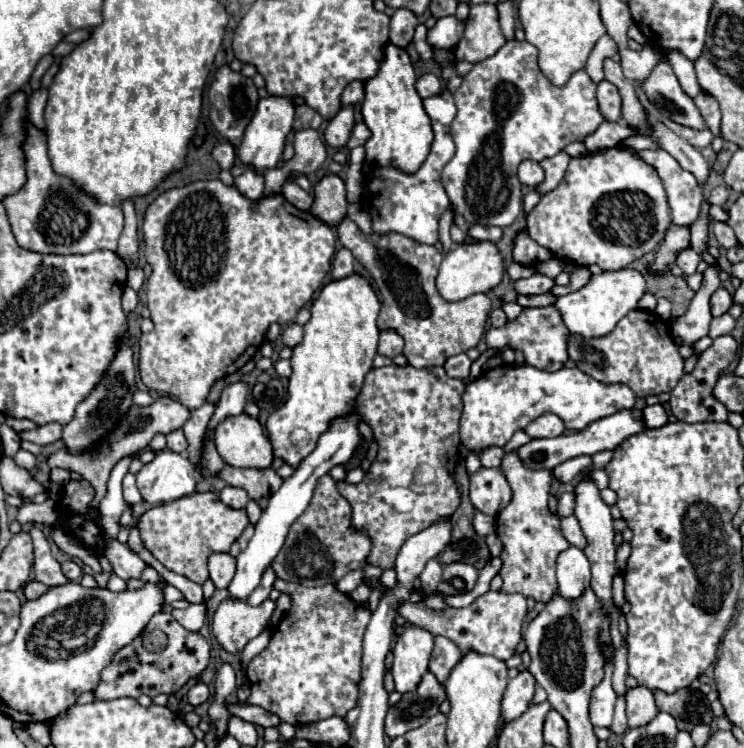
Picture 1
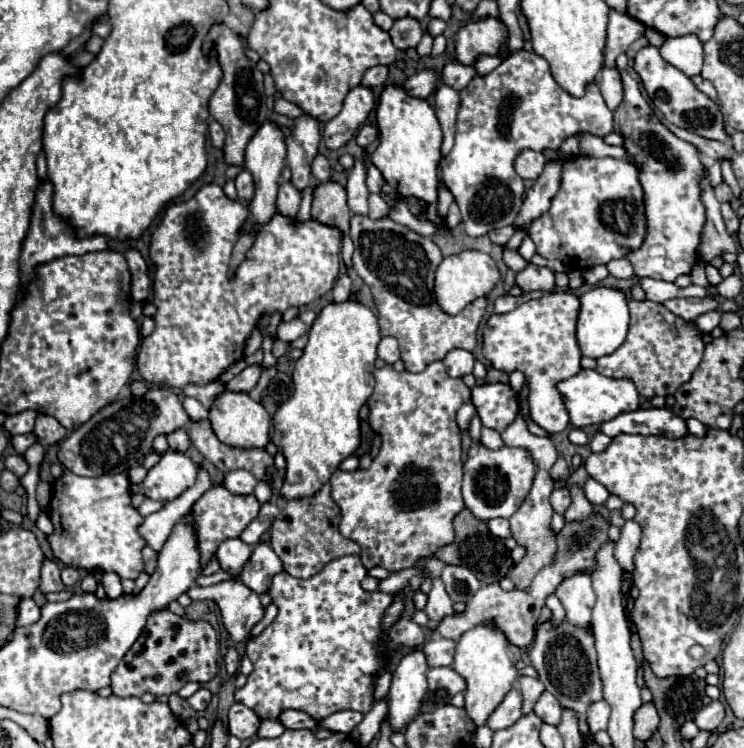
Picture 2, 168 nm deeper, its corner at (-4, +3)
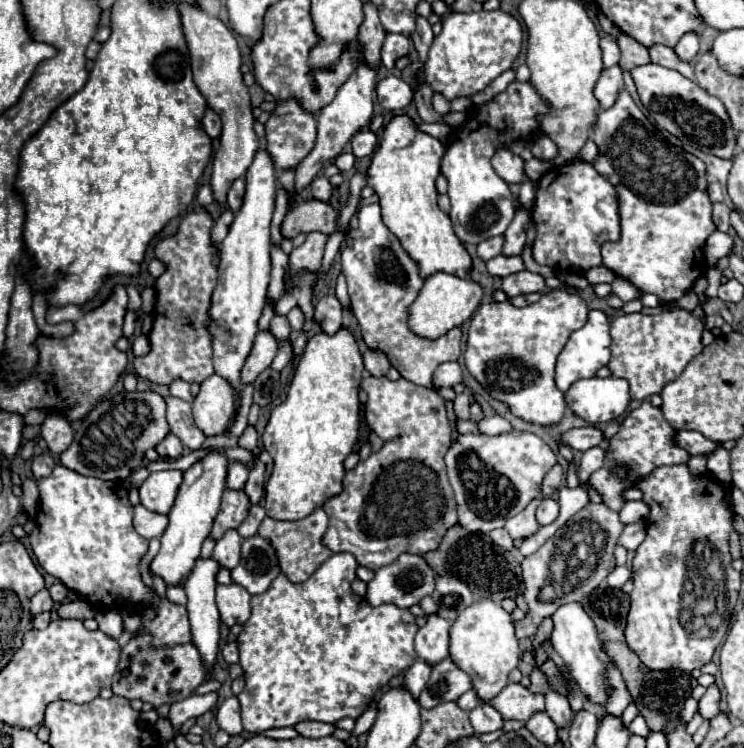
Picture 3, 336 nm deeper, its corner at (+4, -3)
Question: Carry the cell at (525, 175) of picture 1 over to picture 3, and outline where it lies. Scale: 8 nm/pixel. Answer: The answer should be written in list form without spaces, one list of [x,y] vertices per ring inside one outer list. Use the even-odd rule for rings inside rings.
[[[510,150],[496,152],[496,156],[492,156],[492,168],[508,184],[520,184],[522,178],[526,176],[524,174],[524,160],[520,156],[512,154]]]

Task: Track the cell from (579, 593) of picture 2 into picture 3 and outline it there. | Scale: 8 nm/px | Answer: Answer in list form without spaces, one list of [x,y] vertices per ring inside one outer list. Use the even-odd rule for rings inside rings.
[[[570,602],[560,606],[554,614],[554,630],[552,630],[552,644],[556,648],[556,652],[562,656],[562,660],[566,662],[566,666],[570,668],[572,678],[576,680],[576,684],[580,686],[580,694],[596,704],[606,706],[608,712],[612,712],[614,716],[620,716],[624,712],[624,708],[630,702],[630,696],[626,692],[624,680],[620,676],[620,670],[608,660],[606,652],[600,648],[600,638],[598,638],[598,630],[592,622],[592,618],[586,614],[586,610],[582,608],[580,602]],[[604,680],[614,688],[614,692],[608,696],[604,692]]]

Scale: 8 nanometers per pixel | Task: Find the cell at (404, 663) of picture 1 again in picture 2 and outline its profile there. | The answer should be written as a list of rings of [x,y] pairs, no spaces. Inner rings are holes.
[[[420,650],[408,652],[394,670],[388,692],[388,726],[392,732],[404,732],[420,716],[422,698],[428,690],[426,658]]]

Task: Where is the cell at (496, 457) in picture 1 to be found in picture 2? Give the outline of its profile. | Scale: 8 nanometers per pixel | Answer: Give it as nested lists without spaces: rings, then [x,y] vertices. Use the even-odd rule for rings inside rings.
[[[482,426],[482,438],[480,438],[480,442],[482,442],[486,448],[492,448],[492,450],[504,446],[500,434],[498,434],[496,430],[488,430],[486,426]]]

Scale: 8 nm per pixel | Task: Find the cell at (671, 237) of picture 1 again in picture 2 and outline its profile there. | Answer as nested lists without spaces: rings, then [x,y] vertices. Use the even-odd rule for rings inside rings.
[[[622,72],[624,82],[624,102],[614,110],[614,132],[624,138],[622,148],[634,160],[640,170],[640,184],[644,190],[644,214],[648,222],[648,234],[640,248],[626,254],[638,278],[654,278],[674,282],[682,274],[690,274],[692,266],[698,262],[700,232],[706,222],[706,210],[702,204],[700,182],[704,176],[704,166],[700,162],[700,152],[676,138],[652,112],[650,104],[640,92],[640,84]]]

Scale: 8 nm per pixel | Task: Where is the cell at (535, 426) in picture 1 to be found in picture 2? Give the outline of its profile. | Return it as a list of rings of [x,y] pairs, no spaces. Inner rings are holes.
[[[552,290],[538,300],[520,304],[506,314],[492,314],[482,330],[482,354],[496,368],[506,374],[520,370],[528,384],[530,418],[548,434],[562,432],[568,424],[568,410],[556,388],[558,382],[576,376],[580,368],[580,348],[576,342],[576,320],[580,300],[570,290]]]

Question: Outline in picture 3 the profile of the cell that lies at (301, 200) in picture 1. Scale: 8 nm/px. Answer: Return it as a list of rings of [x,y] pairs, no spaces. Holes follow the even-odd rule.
[[[284,100],[278,102],[278,108],[274,112],[286,112],[286,114],[270,114],[270,120],[266,122],[266,150],[270,152],[274,166],[278,170],[294,170],[314,148],[316,142],[316,118],[300,108],[296,100]]]

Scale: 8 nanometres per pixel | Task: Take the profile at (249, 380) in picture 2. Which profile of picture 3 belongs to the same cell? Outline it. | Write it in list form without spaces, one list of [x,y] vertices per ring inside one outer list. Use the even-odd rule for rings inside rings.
[[[258,332],[256,340],[254,340],[254,348],[252,348],[250,356],[246,358],[246,364],[240,372],[240,382],[242,384],[254,382],[256,376],[270,366],[276,352],[278,352],[278,344],[276,344],[274,336],[270,332]]]

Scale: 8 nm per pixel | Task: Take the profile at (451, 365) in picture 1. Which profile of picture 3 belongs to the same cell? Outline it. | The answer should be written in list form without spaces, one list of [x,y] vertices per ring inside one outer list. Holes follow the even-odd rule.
[[[444,362],[434,372],[434,386],[454,386],[462,382],[462,370],[458,362]]]

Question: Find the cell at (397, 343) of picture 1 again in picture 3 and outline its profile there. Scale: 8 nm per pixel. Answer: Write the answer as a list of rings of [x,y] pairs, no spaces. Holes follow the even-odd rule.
[[[366,350],[364,352],[364,366],[372,376],[384,376],[390,368],[390,362],[384,352],[380,350]]]

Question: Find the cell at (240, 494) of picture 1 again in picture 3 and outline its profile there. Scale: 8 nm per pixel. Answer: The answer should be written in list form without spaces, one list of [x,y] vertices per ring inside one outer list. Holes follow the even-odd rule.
[[[230,464],[228,466],[226,488],[230,488],[230,490],[242,490],[246,480],[248,480],[248,468],[244,468],[244,464]]]

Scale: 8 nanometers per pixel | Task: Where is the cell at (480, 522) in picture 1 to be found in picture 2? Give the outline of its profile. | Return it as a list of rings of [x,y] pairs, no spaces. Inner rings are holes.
[[[494,518],[494,520],[490,520],[490,522],[488,522],[488,528],[490,528],[492,534],[496,534],[496,536],[502,538],[502,540],[506,540],[506,538],[512,536],[510,524],[508,524],[508,520],[504,520],[504,518]]]

